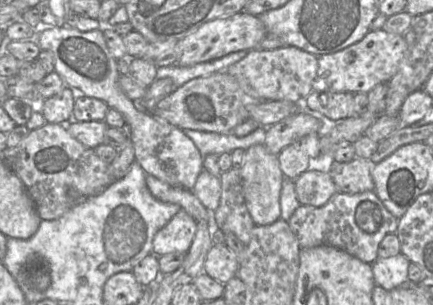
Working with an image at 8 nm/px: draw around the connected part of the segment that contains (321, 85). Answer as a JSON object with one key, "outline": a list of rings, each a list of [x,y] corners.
{"outline":[[[383,29],[370,30],[359,42],[340,51],[318,56],[318,71],[312,88],[317,92],[368,93],[376,85],[391,80],[405,57],[406,49],[403,35]]]}

